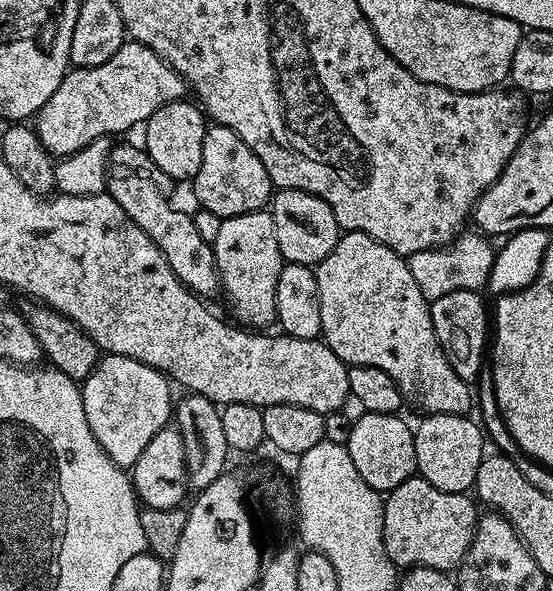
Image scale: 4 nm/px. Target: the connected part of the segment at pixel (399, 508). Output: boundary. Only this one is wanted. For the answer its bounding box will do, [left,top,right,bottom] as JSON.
[383,475,479,571]

